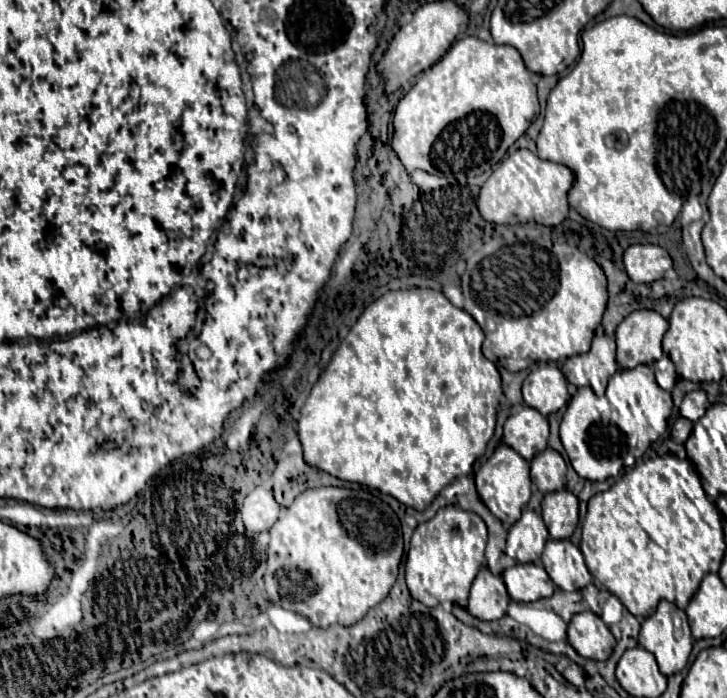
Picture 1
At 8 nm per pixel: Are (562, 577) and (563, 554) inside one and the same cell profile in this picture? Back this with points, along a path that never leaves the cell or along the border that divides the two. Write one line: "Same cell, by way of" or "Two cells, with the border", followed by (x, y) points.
Same cell, by way of (563, 565)

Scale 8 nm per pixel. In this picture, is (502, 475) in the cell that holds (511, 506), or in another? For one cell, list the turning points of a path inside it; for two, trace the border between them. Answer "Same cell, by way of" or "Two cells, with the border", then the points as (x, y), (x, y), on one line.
Same cell, by way of (513, 491)

